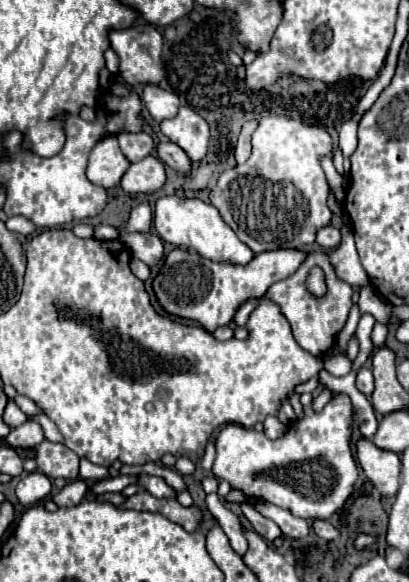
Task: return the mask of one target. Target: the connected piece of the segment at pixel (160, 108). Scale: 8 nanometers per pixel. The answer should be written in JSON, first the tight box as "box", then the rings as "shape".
{"box":[143,85,179,123],"shape":[[[145,85],[143,101],[145,101],[151,117],[157,123],[163,119],[169,119],[179,109],[179,97],[171,95],[171,91],[161,89],[159,85]]]}

